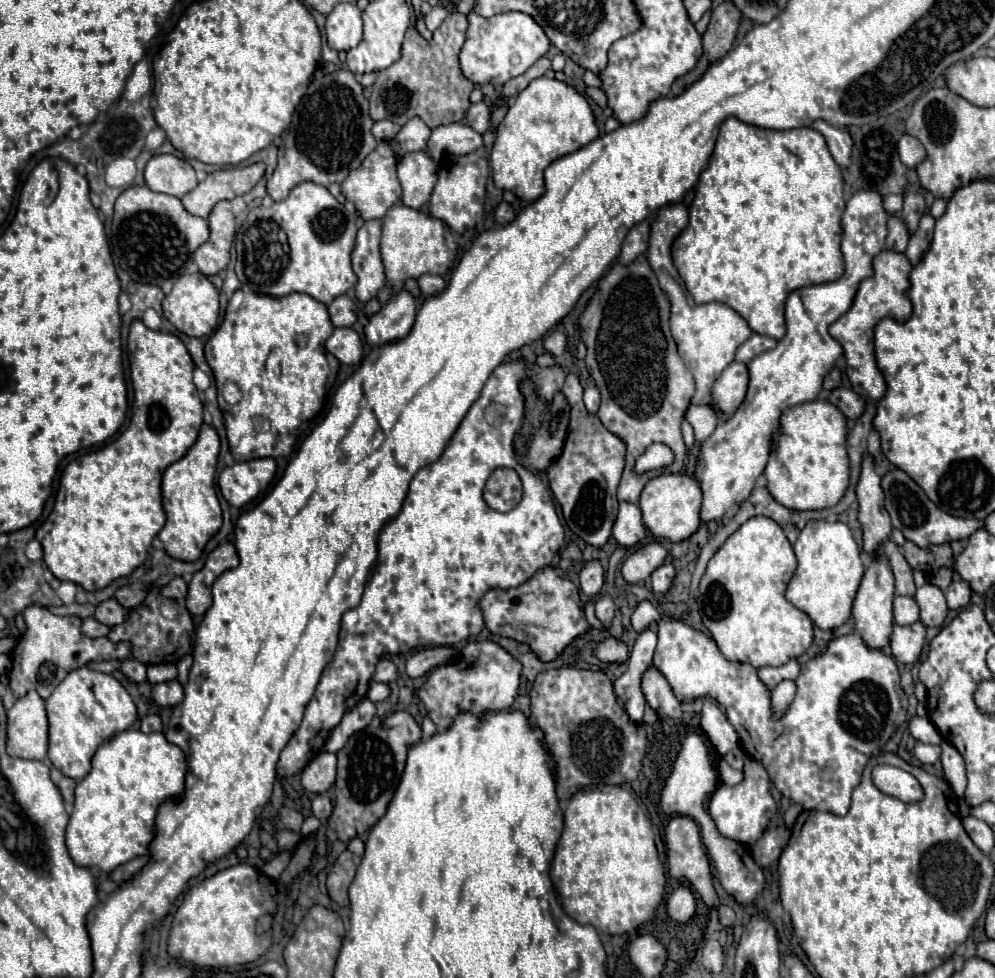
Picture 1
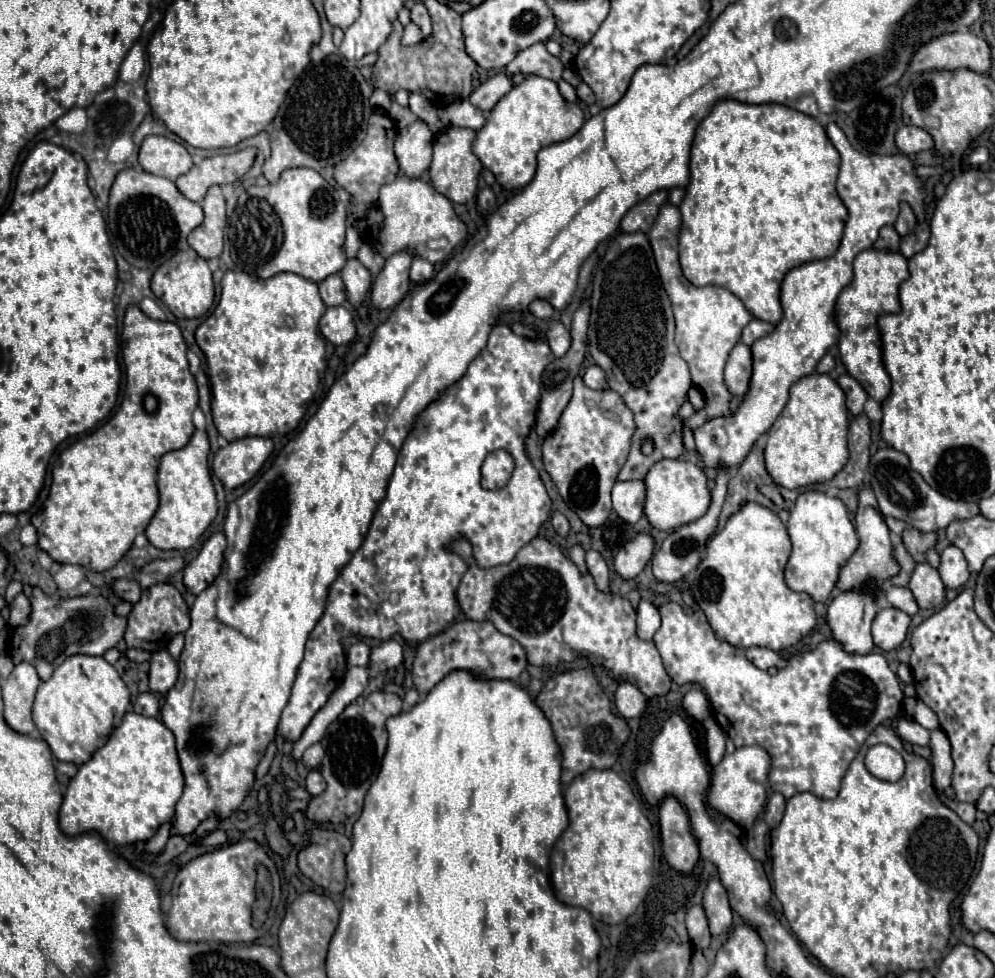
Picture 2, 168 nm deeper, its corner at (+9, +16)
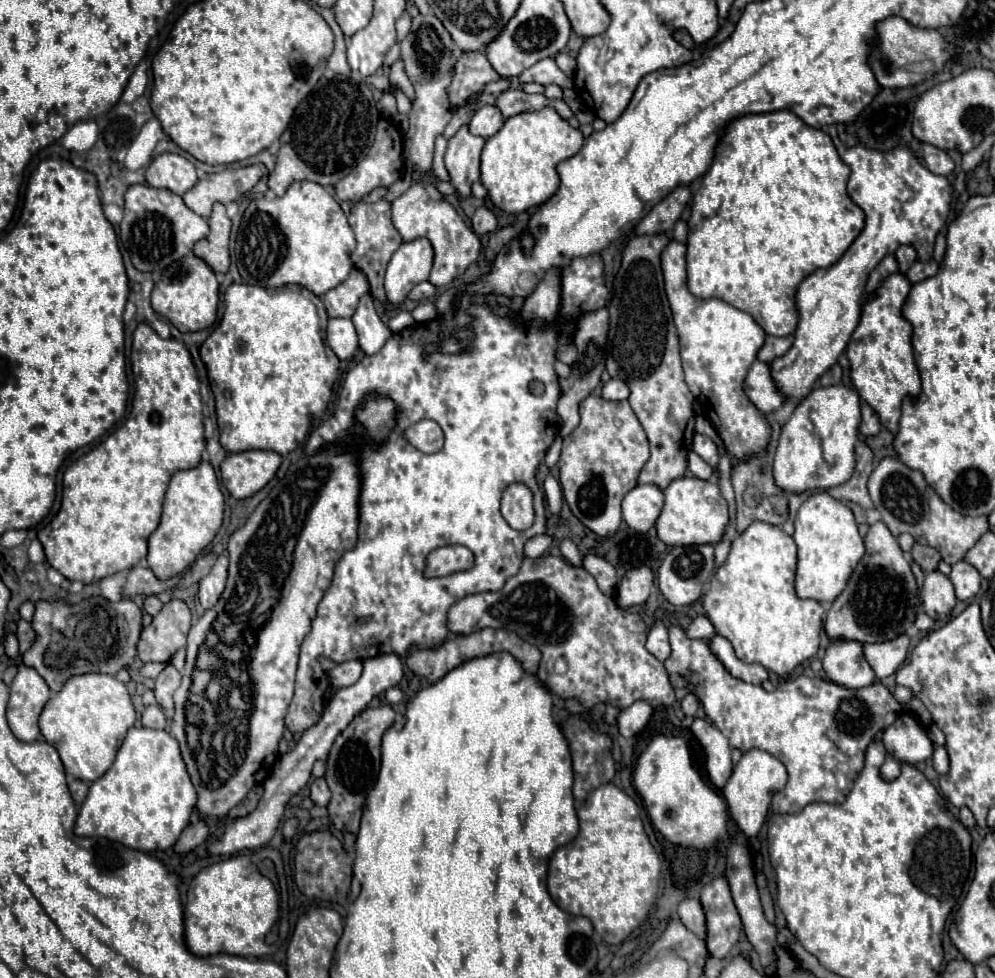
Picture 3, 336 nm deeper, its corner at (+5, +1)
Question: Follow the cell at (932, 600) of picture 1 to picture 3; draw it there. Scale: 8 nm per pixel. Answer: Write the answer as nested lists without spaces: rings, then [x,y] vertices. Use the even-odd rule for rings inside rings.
[[[931,571],[925,575],[925,583],[921,587],[921,601],[923,609],[931,619],[945,619],[949,617],[951,609],[955,607],[955,589],[949,577],[941,571]]]

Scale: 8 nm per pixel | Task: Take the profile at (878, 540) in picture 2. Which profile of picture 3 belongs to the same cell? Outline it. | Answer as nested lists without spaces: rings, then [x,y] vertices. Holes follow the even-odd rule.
[[[875,523],[875,525],[869,527],[869,533],[865,537],[865,547],[867,547],[867,553],[855,569],[857,577],[851,577],[847,581],[847,587],[833,601],[833,605],[831,605],[831,609],[825,617],[825,633],[831,641],[835,641],[835,639],[857,641],[857,643],[891,641],[891,639],[897,639],[899,635],[909,633],[909,629],[915,623],[915,617],[923,611],[923,605],[921,605],[921,599],[919,599],[919,587],[917,587],[917,581],[911,573],[911,567],[905,561],[897,539],[889,533],[889,529],[883,523]]]

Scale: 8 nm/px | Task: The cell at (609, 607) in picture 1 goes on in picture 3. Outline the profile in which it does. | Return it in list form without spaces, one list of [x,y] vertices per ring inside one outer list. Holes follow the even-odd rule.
[[[593,551],[585,553],[583,555],[583,569],[587,569],[595,577],[599,589],[605,595],[615,597],[615,593],[617,593],[617,575],[615,575],[615,567],[605,557],[601,557]]]

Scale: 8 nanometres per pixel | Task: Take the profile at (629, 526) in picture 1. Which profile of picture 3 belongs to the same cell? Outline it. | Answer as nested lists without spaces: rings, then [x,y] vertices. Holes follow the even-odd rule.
[[[637,485],[623,499],[623,519],[639,533],[647,533],[663,509],[663,491],[655,485]]]

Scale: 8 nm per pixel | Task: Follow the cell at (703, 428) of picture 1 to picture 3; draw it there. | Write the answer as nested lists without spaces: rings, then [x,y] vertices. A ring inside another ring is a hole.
[[[689,453],[687,459],[689,459],[689,469],[693,471],[695,477],[699,477],[699,479],[709,479],[709,477],[715,473],[715,469],[713,469],[709,463],[705,463],[699,455]]]

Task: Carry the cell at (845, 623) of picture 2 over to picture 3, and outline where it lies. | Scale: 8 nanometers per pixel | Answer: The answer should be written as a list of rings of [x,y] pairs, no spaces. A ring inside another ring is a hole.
[[[831,641],[823,659],[825,677],[841,687],[859,689],[875,681],[875,673],[863,659],[863,645],[855,641]]]

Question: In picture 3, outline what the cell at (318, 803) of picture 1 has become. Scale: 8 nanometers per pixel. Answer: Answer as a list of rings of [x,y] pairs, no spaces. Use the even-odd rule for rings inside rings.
[[[313,779],[313,783],[311,783],[311,799],[317,805],[325,807],[329,803],[329,797],[331,797],[331,793],[329,793],[329,787],[327,787],[325,779]]]

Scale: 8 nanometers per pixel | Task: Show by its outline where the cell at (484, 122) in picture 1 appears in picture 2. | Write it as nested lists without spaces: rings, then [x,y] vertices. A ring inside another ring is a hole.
[[[499,72],[493,78],[489,78],[487,82],[483,82],[479,88],[475,88],[469,96],[469,102],[473,106],[477,106],[479,110],[487,112],[511,90],[511,86],[513,84],[511,84],[509,76],[505,72]]]

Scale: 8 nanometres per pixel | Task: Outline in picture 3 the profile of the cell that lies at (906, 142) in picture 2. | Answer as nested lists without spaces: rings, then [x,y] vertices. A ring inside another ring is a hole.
[[[925,145],[925,149],[923,149],[923,161],[937,175],[949,175],[953,171],[953,167],[955,167],[953,159],[943,149],[933,147],[933,145]]]

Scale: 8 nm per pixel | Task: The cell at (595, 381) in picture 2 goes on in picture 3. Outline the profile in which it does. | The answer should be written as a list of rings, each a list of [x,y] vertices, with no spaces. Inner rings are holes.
[[[611,379],[603,385],[603,399],[609,399],[609,401],[623,401],[623,399],[627,399],[629,393],[631,391],[629,391],[627,383],[621,379]]]

